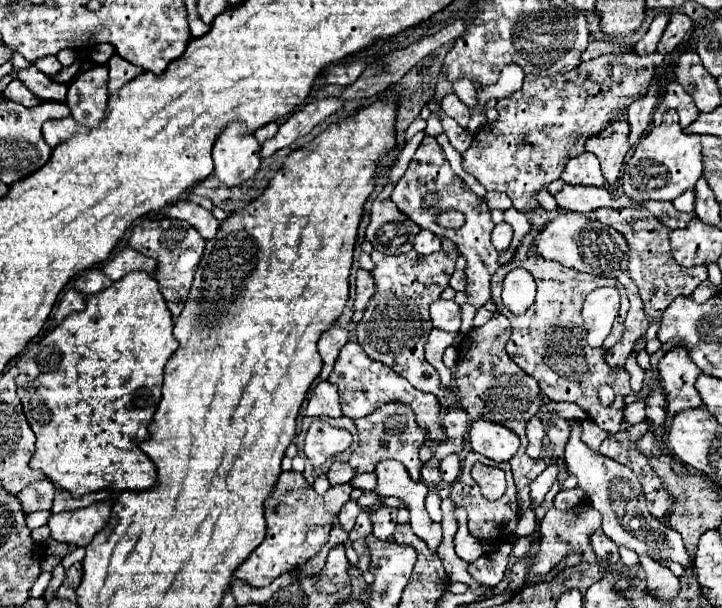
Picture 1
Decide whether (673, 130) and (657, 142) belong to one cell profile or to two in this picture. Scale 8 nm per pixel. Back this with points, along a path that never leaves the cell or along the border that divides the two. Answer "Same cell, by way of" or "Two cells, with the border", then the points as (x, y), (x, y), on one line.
Same cell, by way of (665, 135)

